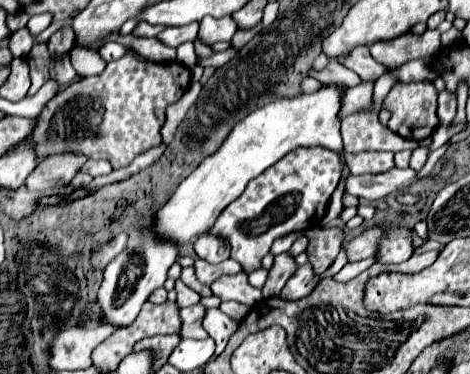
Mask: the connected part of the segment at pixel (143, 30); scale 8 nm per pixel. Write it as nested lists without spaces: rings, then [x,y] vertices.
[[[141,21],[141,23],[135,27],[133,35],[135,35],[135,37],[157,37],[157,35],[161,33],[161,29],[167,29],[167,27],[165,27],[165,25],[147,25],[147,21]]]

